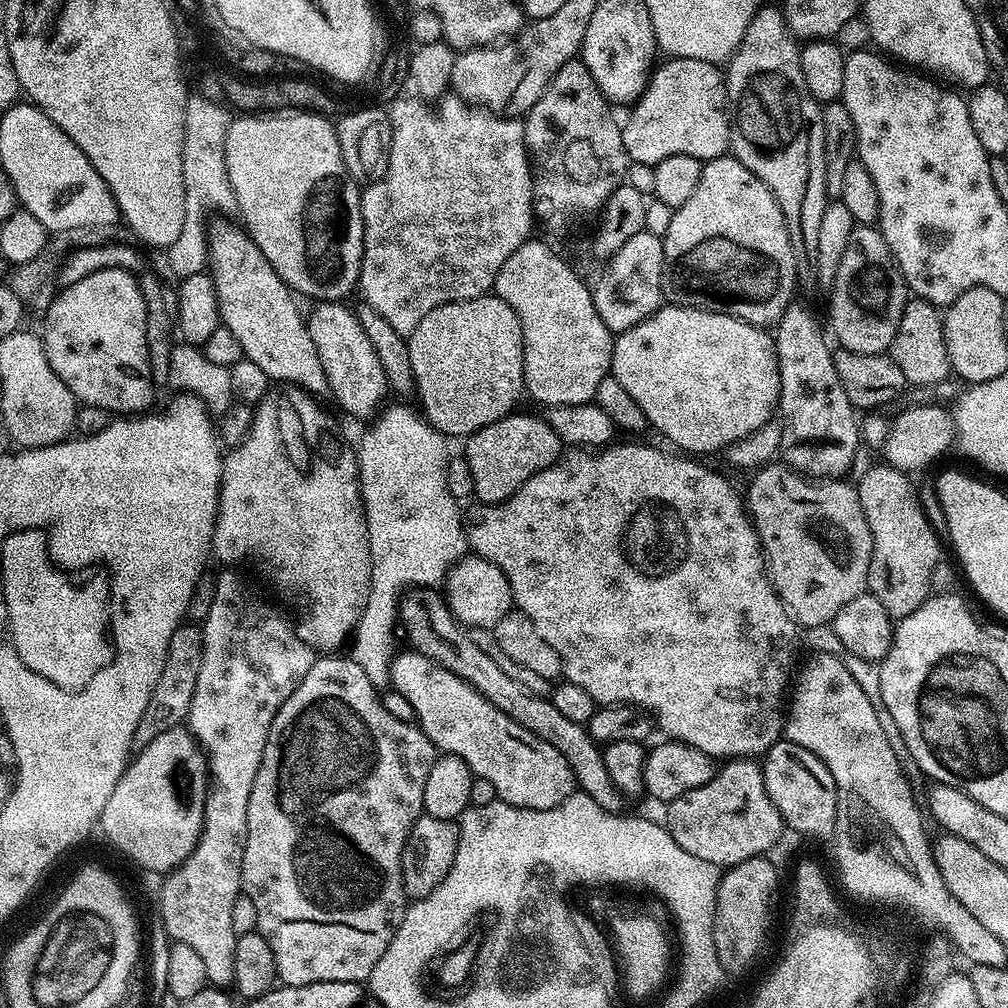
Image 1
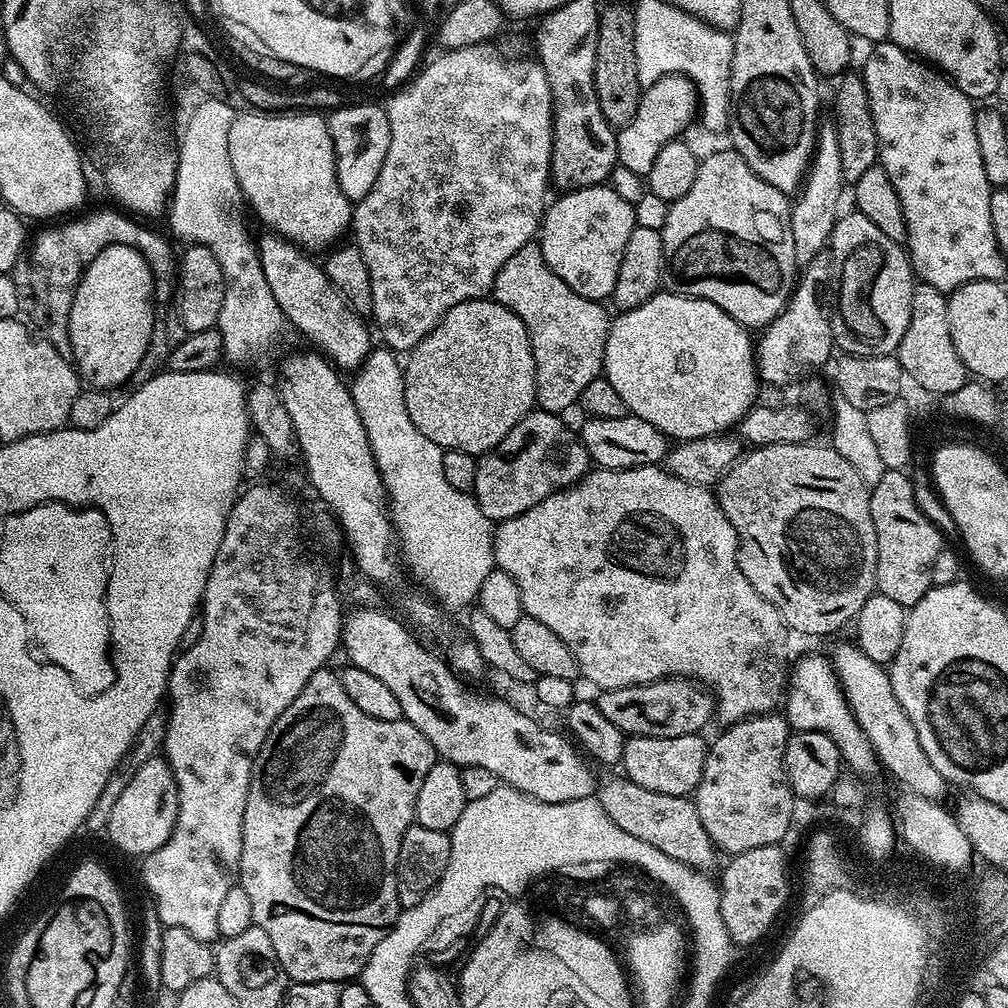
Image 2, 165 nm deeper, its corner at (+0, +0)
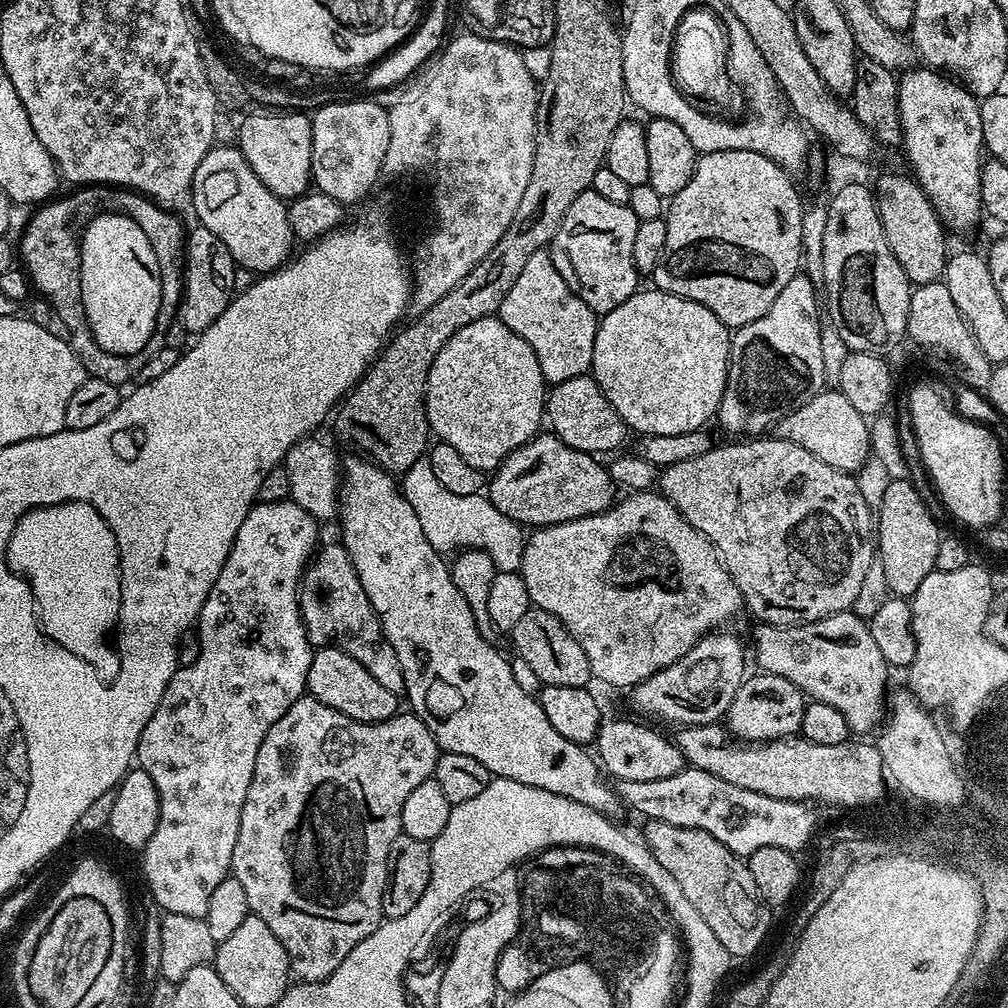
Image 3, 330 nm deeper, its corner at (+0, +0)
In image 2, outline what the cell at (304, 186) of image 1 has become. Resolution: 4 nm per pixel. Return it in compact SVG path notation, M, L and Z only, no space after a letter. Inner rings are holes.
M300 110L295 114L241 111L234 118L234 126L230 126L230 164L234 166L234 178L246 204L248 200L249 206L272 227L269 229L287 238L291 244L316 254L319 248L327 249L341 239L339 236L343 232L349 231L354 204L342 194L342 186L338 186L336 155L323 115L312 110Z

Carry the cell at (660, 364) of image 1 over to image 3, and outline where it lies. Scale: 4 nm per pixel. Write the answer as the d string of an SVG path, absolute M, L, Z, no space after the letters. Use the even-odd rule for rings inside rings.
M638 290L622 306L614 306L614 310L603 313L596 325L596 337L594 338L594 358L590 375L598 382L598 386L610 398L610 406L618 410L618 414L624 419L625 424L633 433L640 432L641 437L657 436L658 434L686 434L687 432L698 432L705 427L708 419L715 417L720 410L724 387L728 385L728 357L730 355L730 329L727 328L706 306L698 302L690 302L681 296L675 296L669 292L651 290L644 292Z

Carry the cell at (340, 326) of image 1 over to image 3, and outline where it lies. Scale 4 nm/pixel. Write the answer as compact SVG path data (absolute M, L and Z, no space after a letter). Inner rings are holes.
M214 146L198 162L190 189L192 208L199 227L222 238L222 246L230 250L241 269L253 274L271 274L287 264L293 255L294 237L288 221L288 204L250 170L250 162L236 146Z

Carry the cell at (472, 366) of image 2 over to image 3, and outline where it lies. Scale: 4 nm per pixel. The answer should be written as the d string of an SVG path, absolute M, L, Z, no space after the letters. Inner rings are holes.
M499 315L487 316L478 318L478 322L470 322L470 326L462 326L462 330L458 330L458 334L454 334L454 338L450 338L450 342L442 346L442 350L438 350L438 358L434 358L434 366L430 366L430 374L426 378L424 405L431 435L439 443L454 446L454 450L458 450L458 454L462 454L462 458L466 458L470 466L482 470L485 474L491 474L510 453L518 450L518 446L530 442L541 431L546 420L546 381L542 374L542 366L538 366L538 358L534 358L534 350L530 350L530 342L518 338L518 334L514 334L514 330L510 330L510 326L506 326Z

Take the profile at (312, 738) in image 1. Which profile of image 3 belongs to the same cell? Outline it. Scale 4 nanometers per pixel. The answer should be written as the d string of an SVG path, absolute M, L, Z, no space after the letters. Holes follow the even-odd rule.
M303 695L270 726L266 738L262 738L262 746L258 746L258 758L254 758L254 774L250 778L250 790L246 790L246 802L242 806L242 818L238 826L238 842L234 842L234 854L232 855L231 876L242 882L246 890L246 902L248 911L253 916L262 918L266 926L282 942L282 946L288 955L288 967L291 975L297 981L305 984L317 984L320 980L328 980L342 962L346 962L346 954L354 950L362 938L370 938L374 930L384 923L384 893L388 890L388 859L390 858L390 846L394 846L394 838L402 833L402 805L406 798L422 782L433 779L436 771L436 759L440 757L441 749L436 747L434 734L414 714L397 714L388 720L377 724L358 722L322 702L318 702L310 695Z

